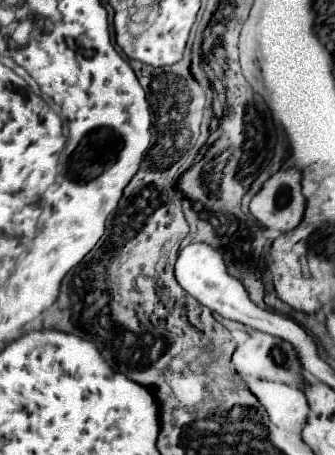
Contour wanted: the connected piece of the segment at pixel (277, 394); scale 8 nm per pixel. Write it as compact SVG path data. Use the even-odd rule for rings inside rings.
M239 372L237 376L243 380L249 392L255 394L257 400L265 406L273 424L277 424L283 430L291 428L299 430L305 424L309 406L305 394L299 388L291 388L287 384L275 384L271 380L255 380Z

